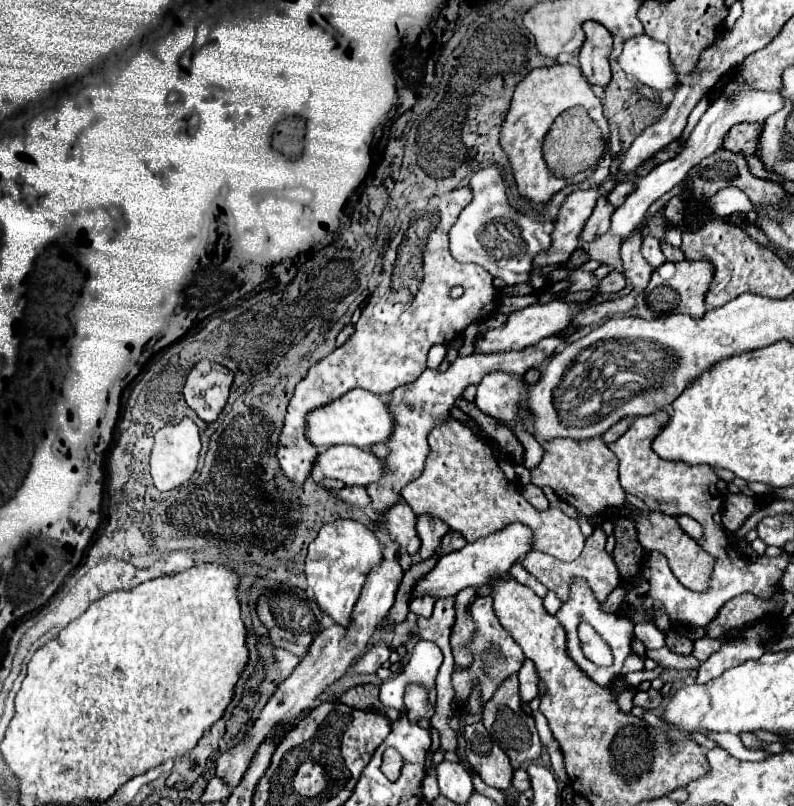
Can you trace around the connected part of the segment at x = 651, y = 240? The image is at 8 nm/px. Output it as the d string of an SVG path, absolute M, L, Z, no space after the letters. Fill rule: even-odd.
M652 235L644 237L644 243L642 243L642 255L644 259L652 265L652 269L658 269L662 263L666 263L666 257L664 253L660 251L660 241Z

